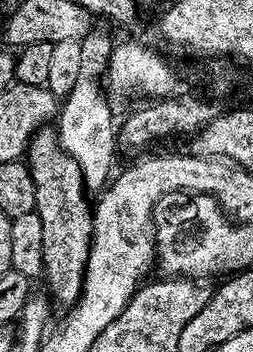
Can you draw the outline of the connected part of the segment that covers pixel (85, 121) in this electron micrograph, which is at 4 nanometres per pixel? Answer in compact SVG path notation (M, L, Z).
M93 33L86 36L79 44L80 68L76 74L76 84L63 100L58 113L60 144L66 149L66 153L70 153L78 161L84 174L85 188L100 189L109 182L113 174L112 162L116 159L116 139L118 143L118 119L116 123L115 117L112 116L112 107L108 104L109 96L102 86L108 62L112 57L114 39L108 35Z

